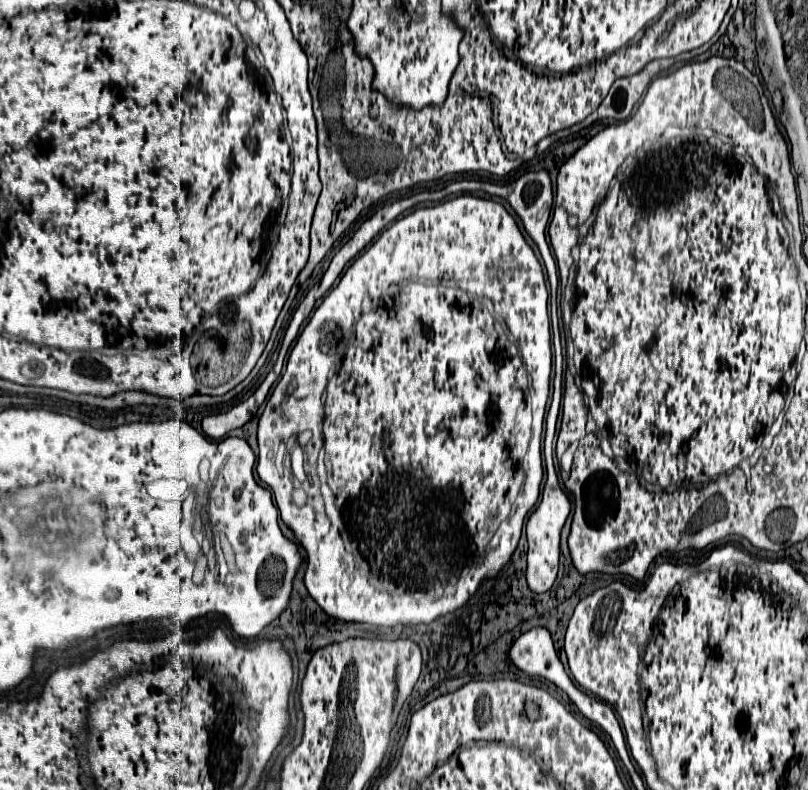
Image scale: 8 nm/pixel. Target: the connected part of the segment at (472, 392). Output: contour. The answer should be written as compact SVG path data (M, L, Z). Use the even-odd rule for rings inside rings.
M463 194L463 196L457 196L453 200L447 200L447 202L441 202L441 204L435 204L435 206L427 206L427 208L417 208L413 212L409 212L407 216L395 220L389 228L385 228L379 238L363 252L359 254L353 264L347 268L347 272L341 276L341 280L331 288L331 292L325 296L325 300L317 306L317 310L313 312L313 316L309 318L307 326L303 328L303 332L299 334L297 338L297 344L291 350L291 356L287 360L287 366L285 366L285 372L281 376L281 380L277 382L273 394L269 396L267 400L267 406L263 410L263 414L259 416L259 430L257 430L257 442L259 442L259 460L257 460L257 476L263 484L267 484L277 500L277 508L279 508L279 516L281 520L285 522L285 526L293 532L293 536L299 540L299 544L305 548L305 588L307 592L311 594L311 598L333 618L337 620L343 620L343 622L361 622L361 624L371 624L371 626L377 626L377 628L395 628L397 624L401 626L417 626L417 624L431 624L435 622L439 616L445 616L449 612L455 612L457 608L465 606L479 590L479 586L483 584L483 580L489 580L489 578L495 578L503 566L511 560L517 544L519 544L519 538L521 538L521 530L523 530L523 524L525 524L525 518L527 514L533 510L533 506L537 504L539 500L539 488L541 488L541 480L543 480L543 460L541 460L541 434L543 434L543 416L545 416L545 408L547 408L547 398L549 398L549 380L551 380L551 364L553 364L553 352L551 352L551 326L549 320L548 310L548 289L546 286L544 271L541 270L541 264L535 255L535 252L531 250L531 246L525 242L515 218L499 204L499 202L493 202L493 200L487 200L487 198L479 198L479 196L471 196L471 194ZM507 360L523 360L523 372L527 372L527 378L525 374L521 372L515 372L515 370L499 370L503 366L503 362ZM325 388L327 388L327 398L325 398L325 422L323 422L323 396L325 396ZM302 431L310 431L312 433L311 442L309 444L317 444L317 446L323 446L325 448L325 468L327 468L327 484L329 488L333 490L335 494L335 504L337 504L337 514L329 515L326 512L325 506L323 506L323 498L319 494L319 484L309 484L309 482L301 482L301 488L307 492L307 504L305 506L295 506L295 502L291 500L291 492L293 492L293 480L291 478L285 478L283 476L283 468L279 468L281 464L277 462L277 452L279 452L279 444L281 442L287 442L292 436L295 436Z

